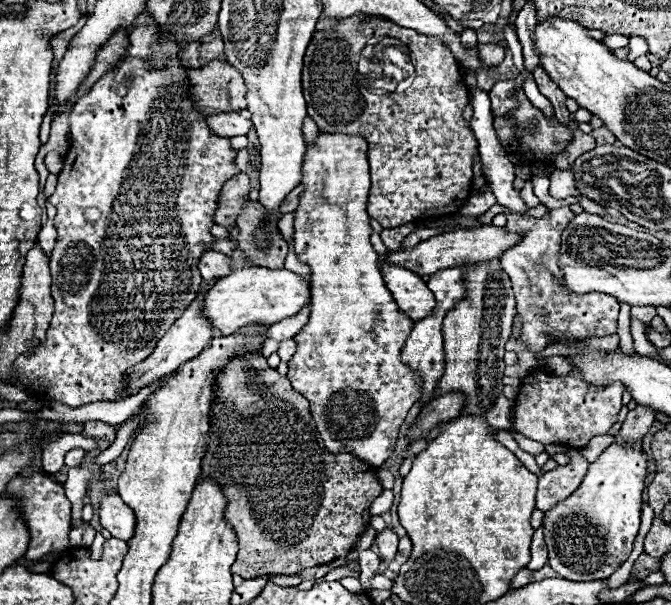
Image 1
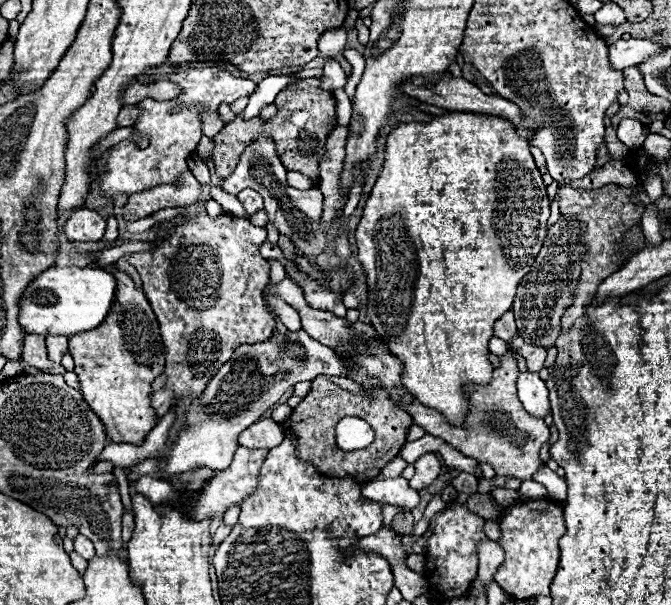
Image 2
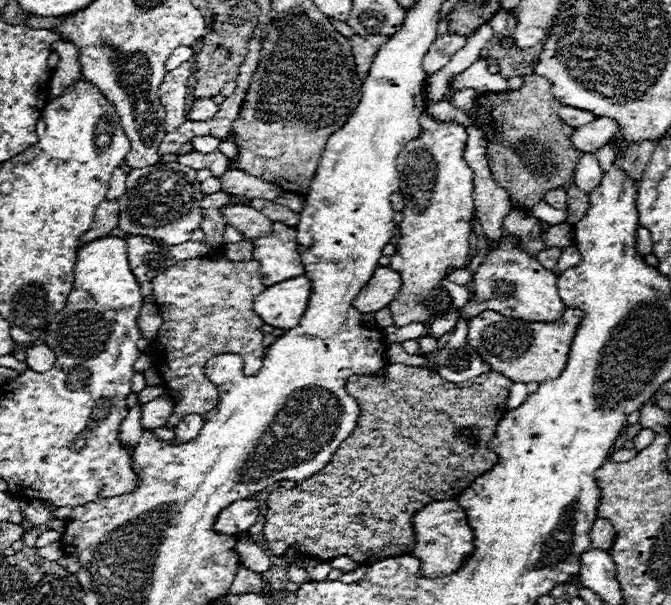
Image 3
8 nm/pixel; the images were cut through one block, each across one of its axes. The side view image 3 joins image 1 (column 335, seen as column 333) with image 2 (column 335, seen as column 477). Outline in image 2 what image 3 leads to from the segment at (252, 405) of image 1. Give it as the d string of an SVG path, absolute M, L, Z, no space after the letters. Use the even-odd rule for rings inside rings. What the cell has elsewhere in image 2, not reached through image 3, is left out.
M316 376L312 380L312 390L308 396L292 410L290 418L282 422L284 432L292 432L296 438L296 456L300 460L310 460L310 464L316 468L318 474L330 476L330 478L354 478L358 484L372 482L382 468L398 456L400 448L406 442L408 428L412 426L412 416L392 404L384 388L362 388L360 384L354 384L350 378L338 378L338 376ZM346 416L358 416L366 420L374 432L376 440L364 448L354 452L344 452L336 446L336 424Z

